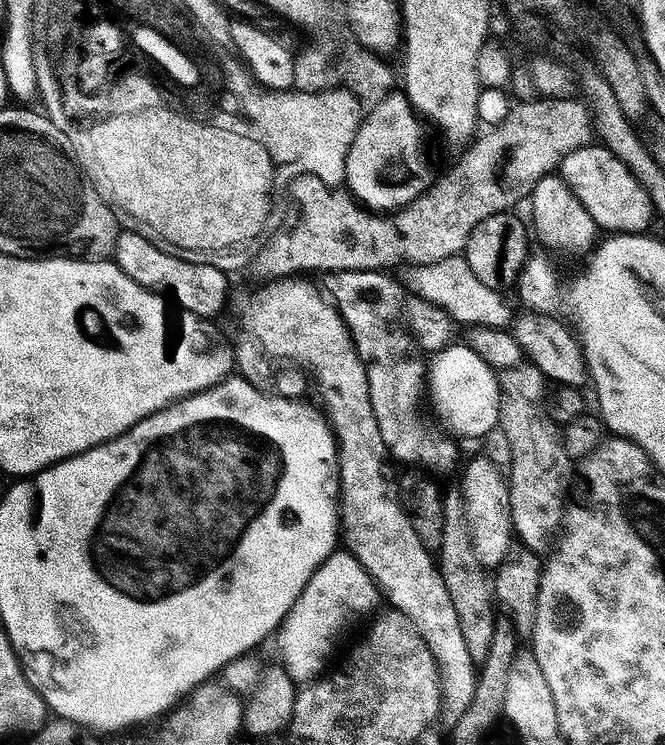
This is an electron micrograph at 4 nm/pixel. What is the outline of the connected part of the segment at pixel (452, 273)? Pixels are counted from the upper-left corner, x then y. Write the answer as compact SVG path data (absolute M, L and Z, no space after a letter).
M463 255L442 258L442 262L433 264L413 264L403 269L402 280L415 295L426 298L452 315L457 325L468 324L473 328L503 328L507 329L514 319L514 311L504 301L503 291L500 288L486 286L481 282L474 270L465 262Z

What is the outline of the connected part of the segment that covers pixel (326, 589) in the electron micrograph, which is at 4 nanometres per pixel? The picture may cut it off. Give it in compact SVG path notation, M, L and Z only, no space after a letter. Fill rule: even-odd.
M337 550L320 563L274 636L274 641L280 647L279 663L283 664L297 686L312 683L329 667L328 659L331 658L344 627L354 623L368 611L371 613L377 607L376 596L378 600L375 580L351 552Z

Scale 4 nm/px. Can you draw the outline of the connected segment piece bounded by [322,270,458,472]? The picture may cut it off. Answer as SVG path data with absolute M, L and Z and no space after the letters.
M384 270L330 272L323 277L322 288L344 320L364 363L371 409L389 457L408 464L406 466L417 461L440 472L450 472L458 458L457 441L435 421L428 423L420 409L426 394L426 356L404 323L405 289L397 277L396 281L390 275Z

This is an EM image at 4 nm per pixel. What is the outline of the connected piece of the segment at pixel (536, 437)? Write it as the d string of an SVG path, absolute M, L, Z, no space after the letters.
M521 362L514 367L497 371L500 392L499 431L504 431L504 440L508 443L508 456L512 465L506 468L508 497L510 498L510 518L512 530L523 542L523 547L537 554L548 554L553 551L558 540L558 533L566 520L568 487L574 480L574 461L566 454L561 429L550 418L544 405L544 395L548 389L548 381L536 366Z

